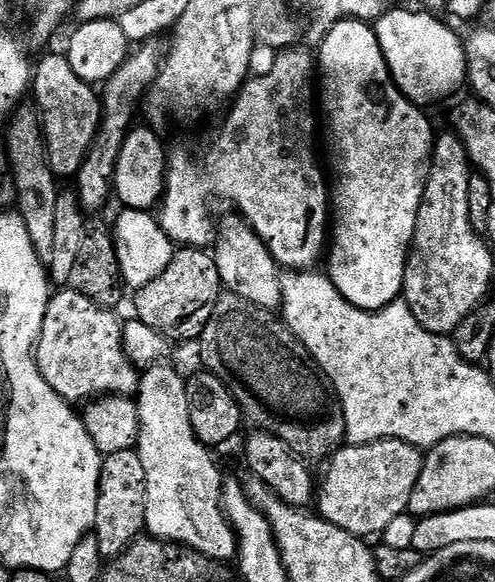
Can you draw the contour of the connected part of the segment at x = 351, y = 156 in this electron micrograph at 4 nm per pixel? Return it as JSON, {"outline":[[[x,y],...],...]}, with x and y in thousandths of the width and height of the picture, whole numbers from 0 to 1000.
{"outline":[[[695,33],[673,45],[651,65],[644,76],[644,153],[657,158],[657,201],[665,206],[665,242],[673,247],[673,297],[681,302],[681,313],[669,318],[669,419],[661,428],[661,448],[665,442],[665,462],[661,474],[673,481],[673,490],[693,507],[701,521],[709,521],[725,534],[760,534],[778,531],[792,517],[812,509],[818,495],[818,460],[826,450],[826,438],[834,426],[834,405],[842,388],[842,371],[853,352],[859,351],[859,316],[867,313],[867,287],[879,247],[879,227],[867,216],[867,208],[857,201],[853,189],[824,174],[802,155],[794,131],[786,125],[782,101],[766,81],[762,52],[752,41]]]}

